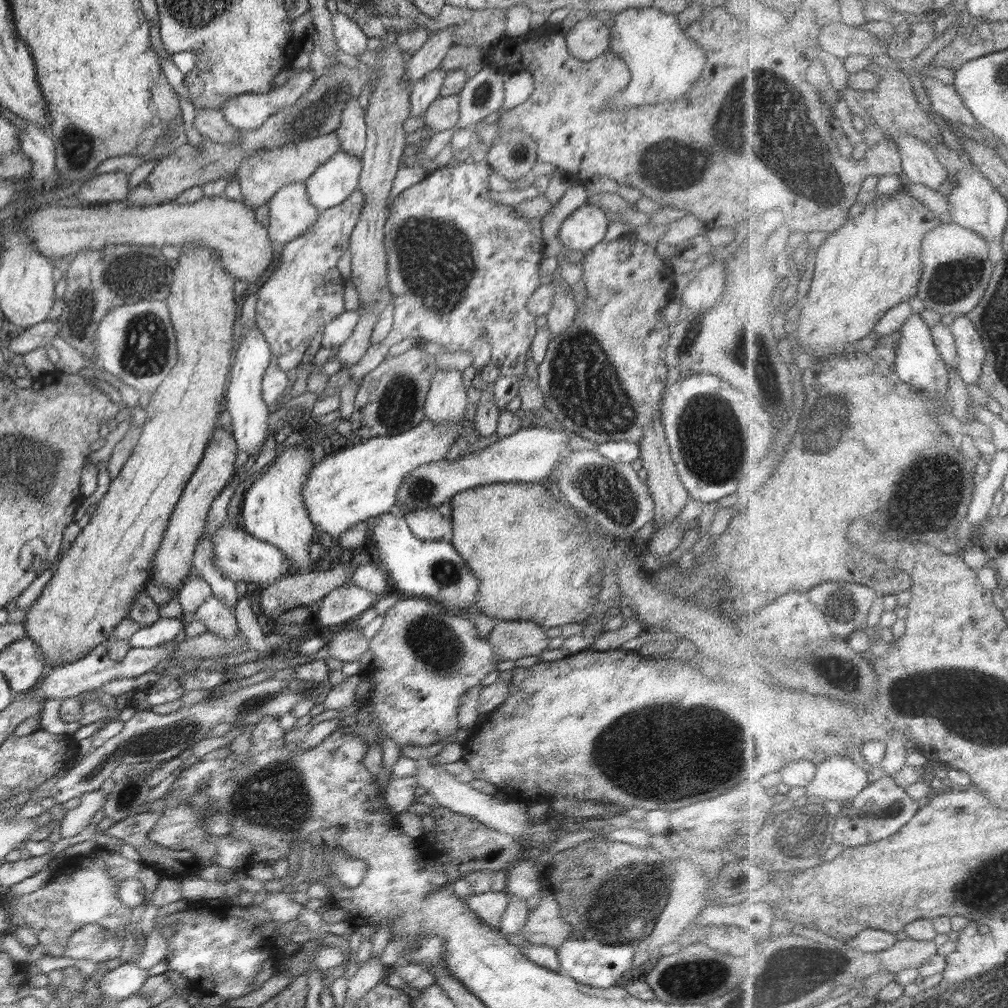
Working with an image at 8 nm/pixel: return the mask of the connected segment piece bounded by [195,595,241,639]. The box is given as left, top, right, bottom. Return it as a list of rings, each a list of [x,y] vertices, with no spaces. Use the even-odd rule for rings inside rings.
[[[214,595],[198,606],[195,618],[202,620],[208,631],[216,633],[224,639],[230,639],[241,632],[235,611],[232,610],[232,607],[226,607],[224,601]]]

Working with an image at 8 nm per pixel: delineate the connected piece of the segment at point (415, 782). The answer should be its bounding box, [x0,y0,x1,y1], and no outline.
[383,777,420,822]

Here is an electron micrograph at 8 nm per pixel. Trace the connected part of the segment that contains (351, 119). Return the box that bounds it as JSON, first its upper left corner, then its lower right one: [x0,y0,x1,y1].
[335,100,366,158]

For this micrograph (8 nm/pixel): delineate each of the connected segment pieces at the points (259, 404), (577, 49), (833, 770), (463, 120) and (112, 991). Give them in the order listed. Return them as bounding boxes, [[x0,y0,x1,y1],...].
[[224,324,272,458],[565,16,610,61],[814,756,868,803],[459,65,505,128],[98,962,148,1001]]

